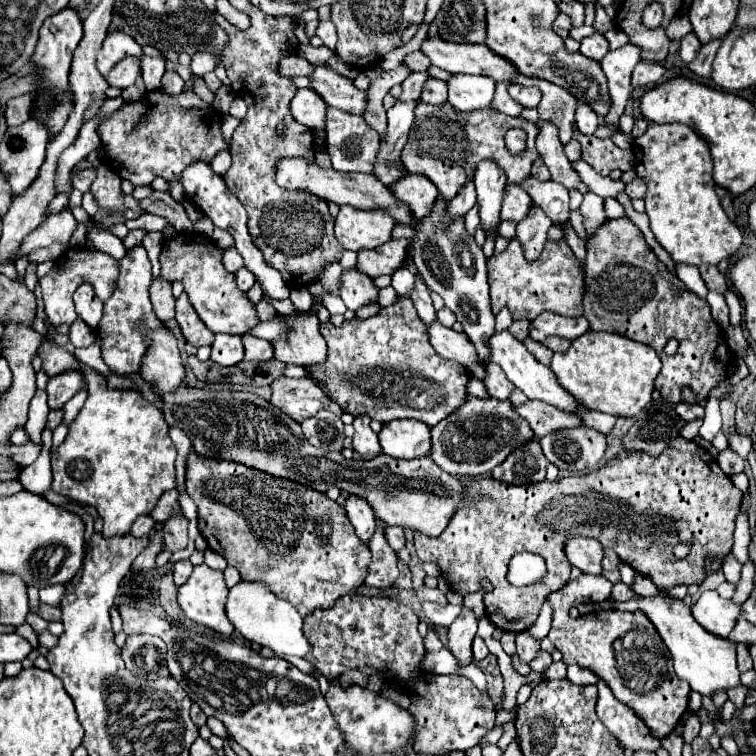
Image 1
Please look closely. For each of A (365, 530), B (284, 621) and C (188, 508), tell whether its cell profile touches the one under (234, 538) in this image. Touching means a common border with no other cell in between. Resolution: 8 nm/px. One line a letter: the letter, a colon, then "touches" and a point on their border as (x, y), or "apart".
A: touches (353, 527)
B: touches (275, 595)
C: touches (194, 502)

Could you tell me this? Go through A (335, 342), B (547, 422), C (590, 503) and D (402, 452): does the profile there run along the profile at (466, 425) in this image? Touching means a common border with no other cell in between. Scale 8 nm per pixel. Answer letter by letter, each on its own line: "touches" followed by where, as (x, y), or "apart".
A: touches (452, 412)
B: touches (526, 421)
C: touches (475, 477)
D: touches (431, 441)

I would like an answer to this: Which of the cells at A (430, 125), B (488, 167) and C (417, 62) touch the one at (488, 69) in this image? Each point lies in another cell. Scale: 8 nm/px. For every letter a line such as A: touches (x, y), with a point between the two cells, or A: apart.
A: apart
B: apart
C: touches (426, 55)

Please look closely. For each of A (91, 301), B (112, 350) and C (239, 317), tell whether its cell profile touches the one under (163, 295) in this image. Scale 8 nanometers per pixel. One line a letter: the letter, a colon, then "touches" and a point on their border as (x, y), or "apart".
A: apart
B: touches (152, 305)
C: touches (166, 278)

